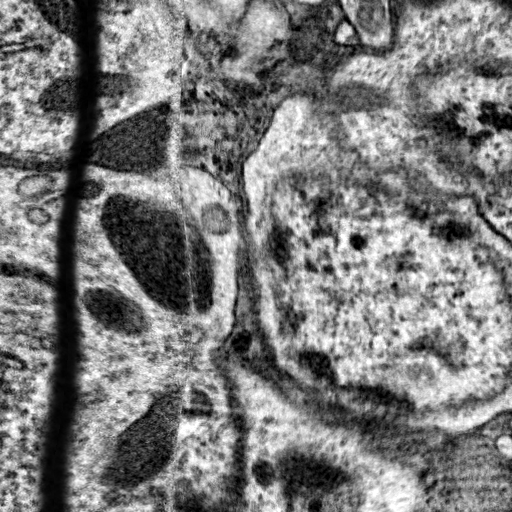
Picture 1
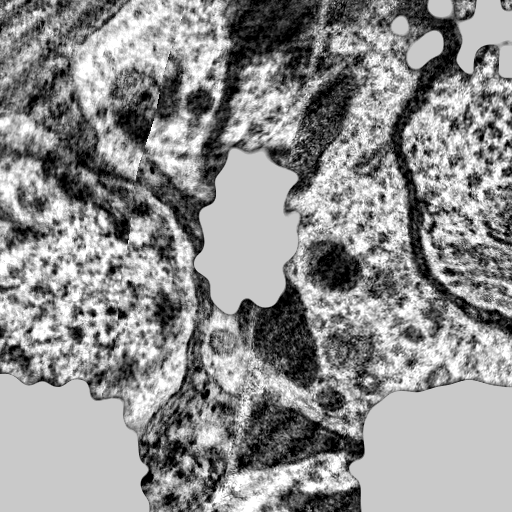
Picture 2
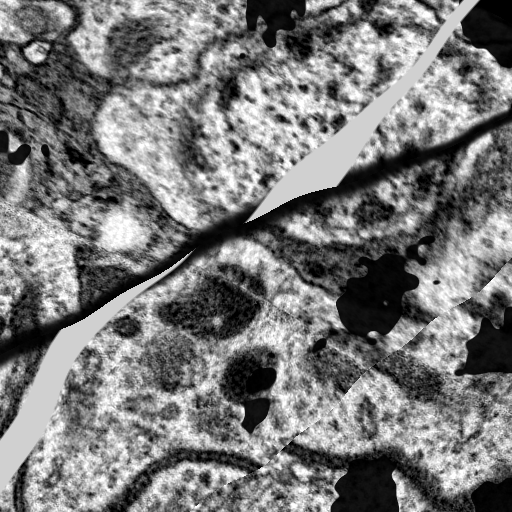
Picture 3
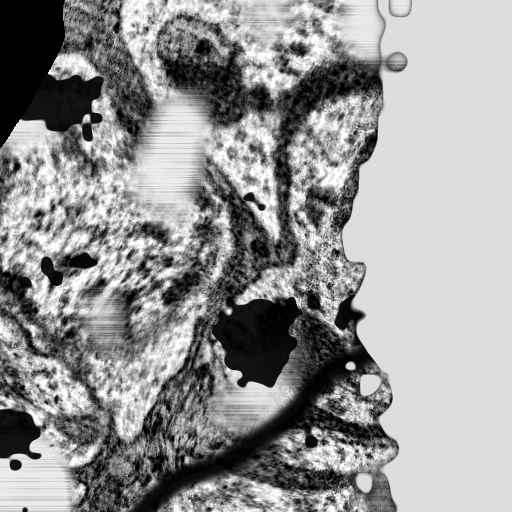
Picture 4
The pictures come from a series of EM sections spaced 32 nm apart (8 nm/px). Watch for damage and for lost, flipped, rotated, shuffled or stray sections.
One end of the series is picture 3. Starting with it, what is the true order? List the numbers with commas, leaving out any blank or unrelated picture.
3, 2, 1, 4

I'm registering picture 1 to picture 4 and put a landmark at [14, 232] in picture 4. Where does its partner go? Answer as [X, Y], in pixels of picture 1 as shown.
[473, 272]

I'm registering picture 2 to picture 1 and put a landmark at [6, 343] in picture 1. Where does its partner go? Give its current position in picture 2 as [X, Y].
[507, 251]

